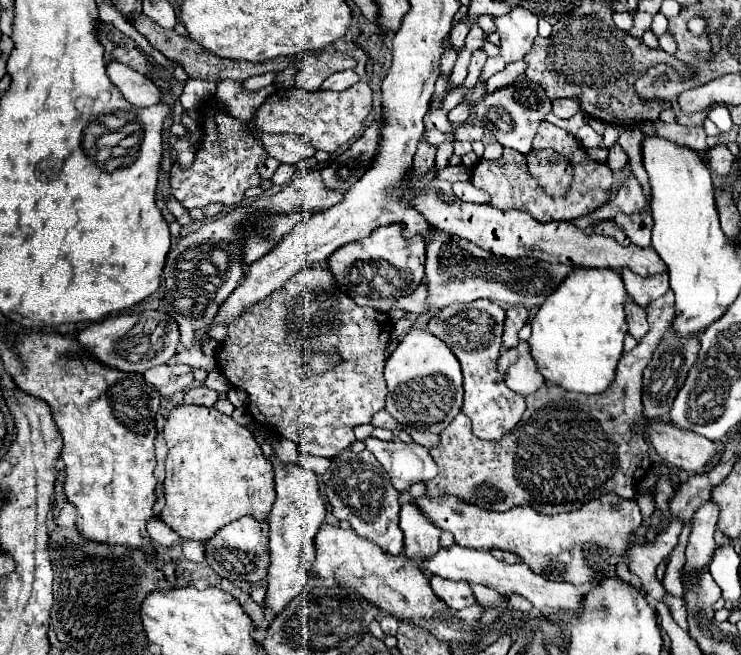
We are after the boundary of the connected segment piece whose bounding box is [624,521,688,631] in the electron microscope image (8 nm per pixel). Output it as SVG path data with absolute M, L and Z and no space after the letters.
M672 521L672 525L664 531L658 533L656 539L652 543L644 543L644 545L632 545L628 547L624 559L628 563L628 569L632 573L636 573L642 581L642 589L646 591L650 601L664 601L674 617L674 621L686 631L686 607L684 601L668 595L662 587L662 583L656 579L656 567L670 557L672 549L678 543L678 535L682 531L682 523L680 521Z

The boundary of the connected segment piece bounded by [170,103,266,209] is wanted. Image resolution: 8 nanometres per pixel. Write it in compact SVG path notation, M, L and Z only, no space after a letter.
M212 105L202 107L204 119L204 139L198 145L194 163L190 169L182 169L180 175L170 175L170 189L174 199L178 199L186 209L204 207L210 203L222 203L224 207L238 205L244 199L244 191L260 185L260 175L256 167L266 159L258 137L248 131L248 125L230 117Z

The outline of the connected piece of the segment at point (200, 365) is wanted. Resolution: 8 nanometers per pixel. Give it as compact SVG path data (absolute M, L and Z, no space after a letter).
M182 349L182 351L176 355L176 361L178 361L178 363L186 363L186 365L190 365L192 369L204 369L206 373L210 373L210 371L216 369L214 357L206 357L206 355L202 353L202 349Z

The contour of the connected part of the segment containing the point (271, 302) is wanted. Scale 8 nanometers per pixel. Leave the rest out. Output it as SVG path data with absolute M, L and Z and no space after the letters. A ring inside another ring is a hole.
M306 267L290 277L284 287L272 291L260 303L254 303L238 319L228 325L228 337L216 351L218 371L226 375L230 385L248 393L250 415L278 431L282 437L294 441L298 451L316 457L336 457L348 449L356 437L354 427L372 421L372 415L384 409L386 381L382 377L386 347L390 341L390 317L372 307L358 307L346 293L342 293L326 267ZM308 349L334 349L342 363L336 369L316 373L306 359Z

